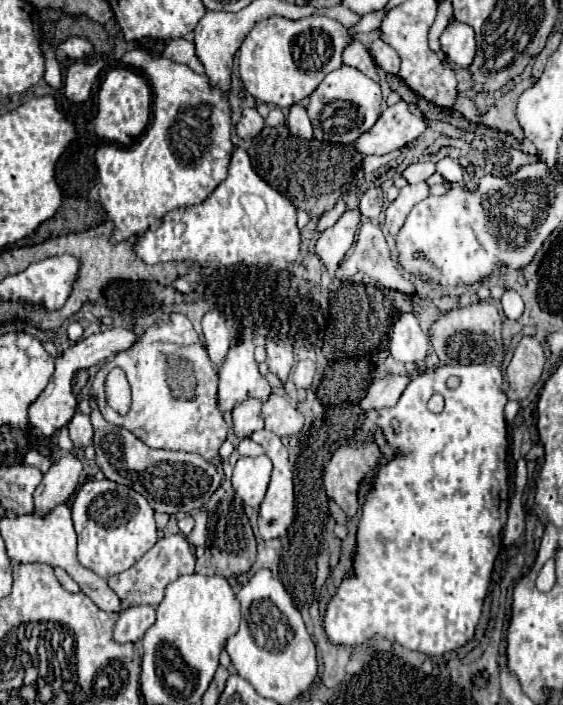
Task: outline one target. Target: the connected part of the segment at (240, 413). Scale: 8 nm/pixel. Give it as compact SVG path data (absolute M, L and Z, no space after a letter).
M246 398L242 404L238 404L232 410L234 418L234 432L242 440L254 430L264 428L264 418L262 418L262 400L258 398Z

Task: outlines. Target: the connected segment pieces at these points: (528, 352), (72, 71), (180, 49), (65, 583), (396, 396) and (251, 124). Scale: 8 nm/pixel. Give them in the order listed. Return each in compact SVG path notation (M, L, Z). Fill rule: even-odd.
M522 336L520 344L514 350L514 356L506 368L506 376L510 382L508 400L524 400L532 386L540 380L540 374L546 364L544 344L534 336Z
M78 60L66 70L64 78L64 96L72 104L86 104L92 96L92 90L106 68L87 68L86 60Z
M176 38L176 40L170 40L168 46L164 48L164 56L174 60L174 62L180 62L180 64L186 64L190 70L194 70L196 74L204 74L204 66L202 62L198 60L196 56L196 50L194 50L194 42L188 42L184 38Z
M56 568L56 578L58 578L58 582L62 584L62 588L64 590L68 590L68 592L72 592L72 594L76 594L80 588L78 588L78 584L62 570L62 568Z
M390 374L386 378L374 380L372 386L368 388L366 398L360 402L360 408L362 410L392 408L400 400L400 396L408 384L410 384L408 374Z
M244 108L240 122L236 124L236 134L242 140L250 140L254 136L258 136L264 128L264 118L258 114L256 108Z

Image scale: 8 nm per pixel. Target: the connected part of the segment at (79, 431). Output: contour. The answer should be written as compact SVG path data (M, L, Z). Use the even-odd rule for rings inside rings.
M76 412L76 416L70 420L68 428L70 428L70 438L72 438L74 446L78 446L78 448L92 446L92 424L90 424L88 416L84 416L82 412Z

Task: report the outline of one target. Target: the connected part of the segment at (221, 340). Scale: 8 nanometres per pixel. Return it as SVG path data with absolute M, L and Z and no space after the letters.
M216 310L206 312L202 318L202 334L214 368L220 368L230 346L230 330L224 322L224 316L220 316L220 312Z

